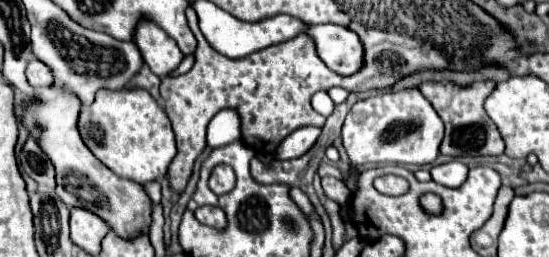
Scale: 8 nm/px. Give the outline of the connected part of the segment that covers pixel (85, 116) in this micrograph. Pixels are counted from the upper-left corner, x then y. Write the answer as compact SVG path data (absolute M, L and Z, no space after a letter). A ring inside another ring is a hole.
M102 89L94 103L80 111L78 129L86 147L94 153L96 159L100 159L100 163L104 163L118 177L142 185L166 175L168 165L176 155L176 141L170 119L156 103L156 99L144 89Z

